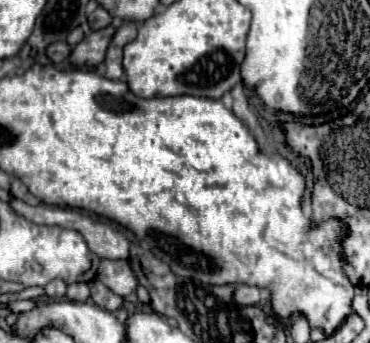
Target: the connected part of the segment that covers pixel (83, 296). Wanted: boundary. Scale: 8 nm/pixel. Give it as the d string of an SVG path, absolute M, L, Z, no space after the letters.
M84 282L68 284L66 298L68 298L68 300L74 300L74 302L86 302L86 300L90 298L90 288L88 288L88 284L84 284Z

